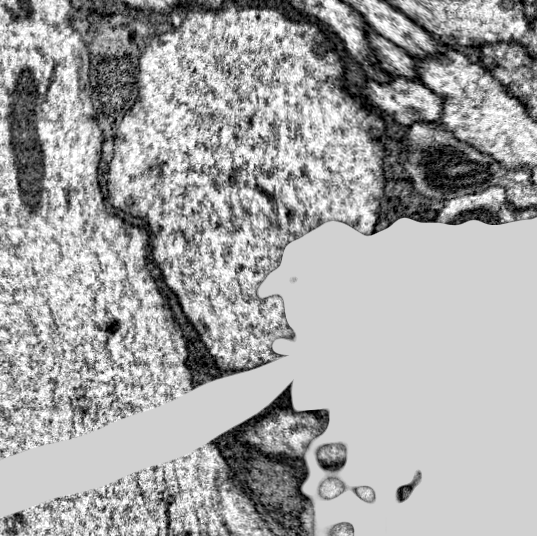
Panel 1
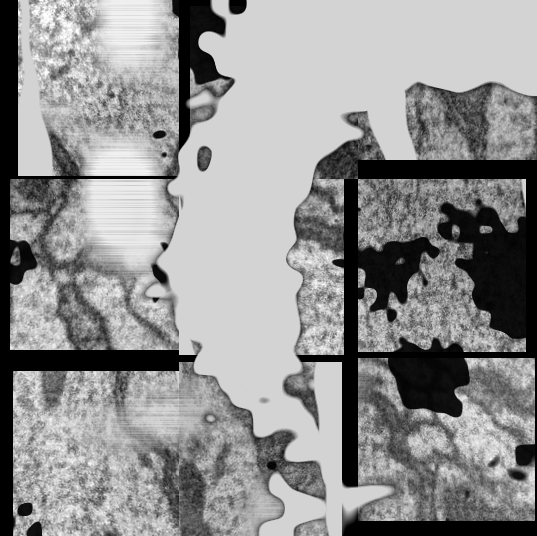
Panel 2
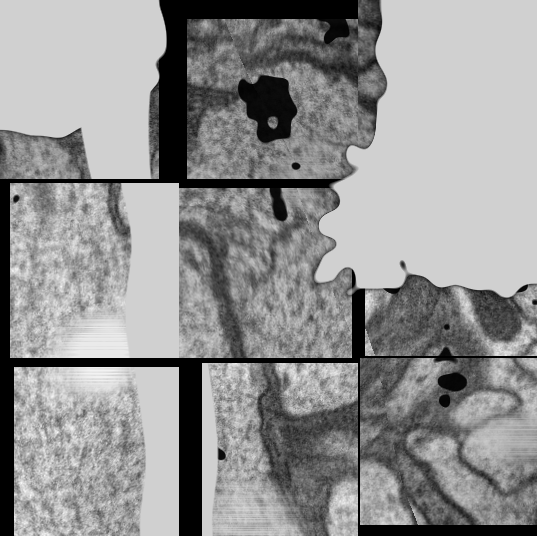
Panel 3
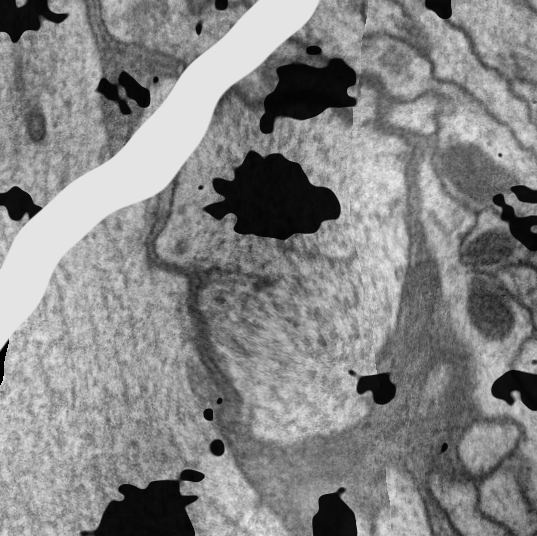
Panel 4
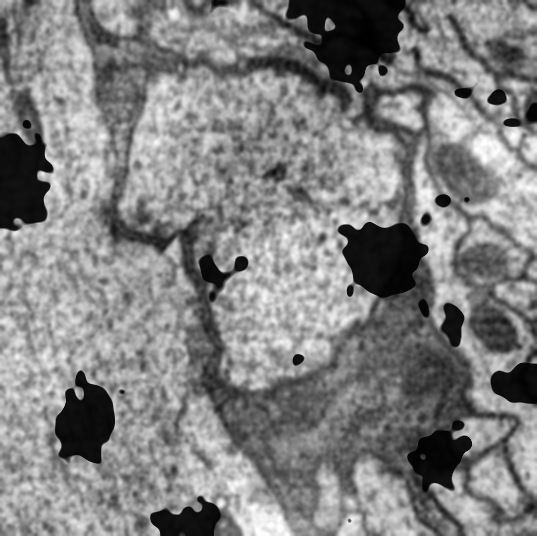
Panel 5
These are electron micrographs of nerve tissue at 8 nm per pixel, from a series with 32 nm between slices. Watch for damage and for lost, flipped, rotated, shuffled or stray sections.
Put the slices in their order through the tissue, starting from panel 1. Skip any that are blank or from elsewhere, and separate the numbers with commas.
1, 2, 3, 4, 5

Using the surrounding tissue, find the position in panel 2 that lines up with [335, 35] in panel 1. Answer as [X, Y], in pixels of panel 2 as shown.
[391, 406]

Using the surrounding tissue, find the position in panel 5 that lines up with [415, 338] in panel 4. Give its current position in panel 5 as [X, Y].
[396, 330]

